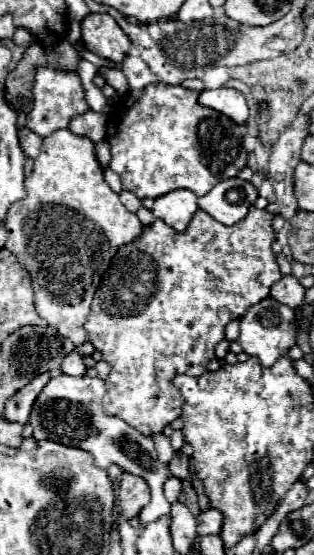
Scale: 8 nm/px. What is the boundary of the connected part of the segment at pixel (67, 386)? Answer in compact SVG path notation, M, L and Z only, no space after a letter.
M58 374L50 378L30 414L30 426L34 428L32 436L36 440L52 440L52 442L62 442L64 446L82 448L94 456L94 462L100 468L108 468L112 462L118 464L120 468L124 466L126 472L142 476L152 490L150 504L144 506L142 512L138 514L140 526L146 526L146 522L154 522L160 516L170 514L170 502L164 498L162 492L162 484L166 482L170 472L168 466L158 460L156 448L148 436L136 432L118 416L104 412L102 408L104 392L106 392L104 380L98 376L90 378L90 376Z

